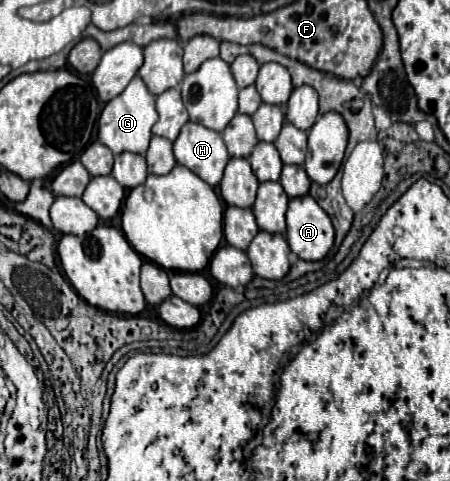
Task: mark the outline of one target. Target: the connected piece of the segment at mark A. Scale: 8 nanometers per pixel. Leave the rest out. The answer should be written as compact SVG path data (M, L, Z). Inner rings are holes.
M304 194L304 198L292 198L286 212L286 240L290 250L302 260L322 260L334 244L334 226L330 216L318 206L318 202Z

